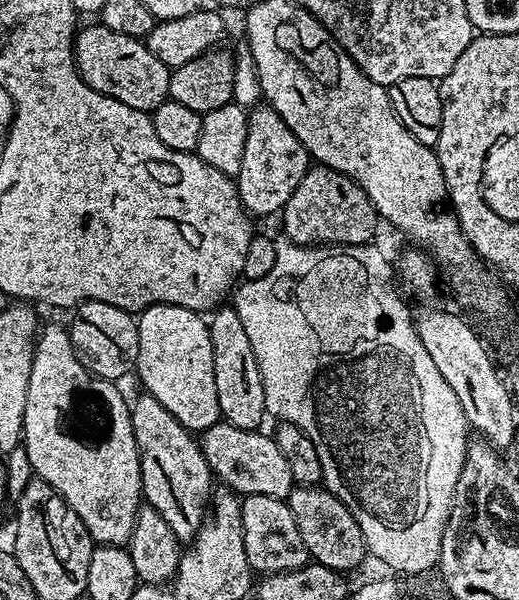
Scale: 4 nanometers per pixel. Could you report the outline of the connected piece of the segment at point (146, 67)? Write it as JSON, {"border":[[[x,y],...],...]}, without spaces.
{"border":[[[101,23],[83,26],[76,32],[73,54],[79,76],[87,86],[99,94],[117,99],[133,110],[152,113],[169,96],[169,83],[172,73],[170,66],[162,63],[140,38],[109,31]]]}

